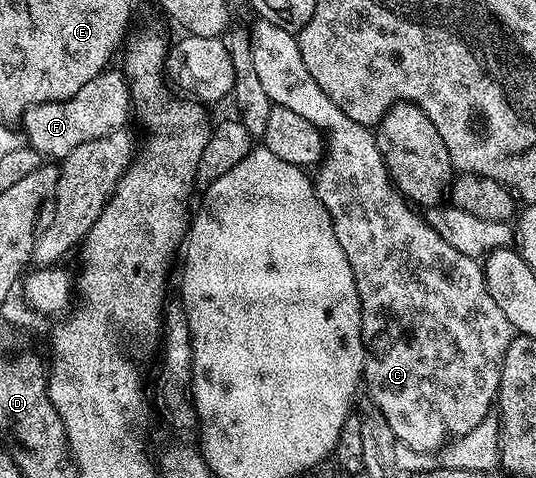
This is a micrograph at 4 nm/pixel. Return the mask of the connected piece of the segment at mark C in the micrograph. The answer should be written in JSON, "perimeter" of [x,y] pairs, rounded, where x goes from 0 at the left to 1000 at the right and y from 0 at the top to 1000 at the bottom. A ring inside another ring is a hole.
{"perimeter":[[[483,40],[478,50],[468,73],[465,71],[468,126],[472,128],[472,153],[479,153],[479,163],[485,165],[494,195],[502,195],[511,222],[547,228],[547,236],[569,245],[569,253],[576,253],[576,262],[584,262],[606,285],[603,331],[586,360],[584,381],[591,412],[606,429],[606,437],[621,462],[621,487],[629,487],[629,504],[636,504],[636,521],[644,521],[644,538],[651,538],[651,563],[659,563],[659,579],[674,630],[674,688],[677,690],[675,711],[681,736],[675,799],[681,803],[681,818],[685,810],[687,822],[692,824],[687,826],[690,841],[698,843],[703,856],[711,856],[718,881],[726,881],[726,897],[733,897],[739,921],[750,933],[754,927],[761,946],[825,946],[838,923],[890,897],[890,889],[897,889],[897,881],[918,866],[931,824],[938,749],[953,720],[957,686],[950,680],[942,655],[935,655],[927,630],[920,630],[920,621],[912,621],[912,605],[905,596],[896,544],[879,542],[868,529],[853,529],[853,521],[845,521],[845,513],[836,513],[823,496],[823,487],[810,483],[799,471],[795,456],[769,427],[761,425],[754,410],[744,406],[744,397],[739,395],[729,379],[729,368],[722,362],[722,347],[715,343],[698,272],[679,257],[659,253],[659,245],[636,236],[636,228],[610,201],[606,186],[599,186],[599,178],[591,178],[591,169],[584,169],[576,144],[569,144],[569,128],[562,128],[556,79],[545,67],[524,61],[493,40]]]}

